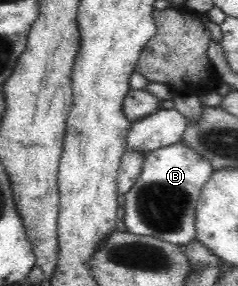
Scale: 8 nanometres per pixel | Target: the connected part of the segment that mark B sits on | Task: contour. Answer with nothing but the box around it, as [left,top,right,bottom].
[121,141,213,246]

